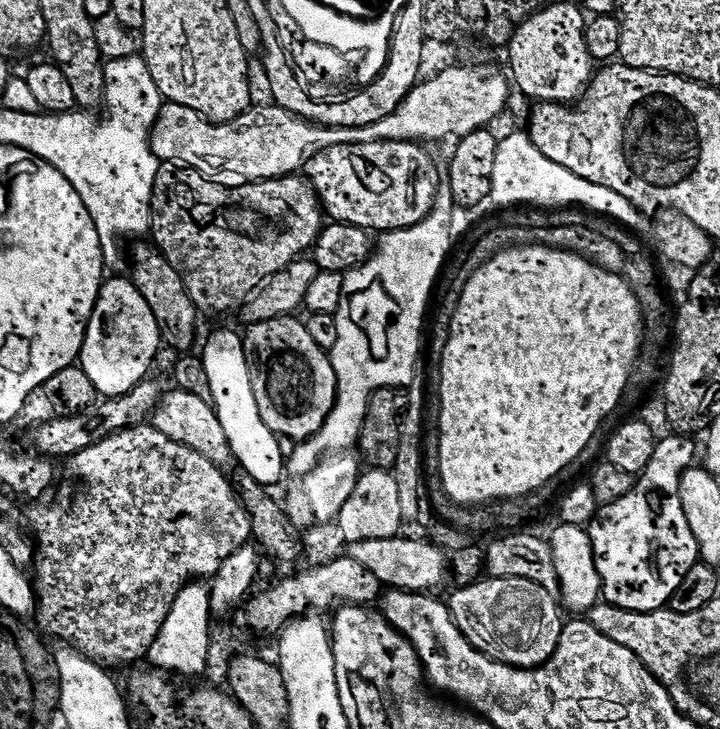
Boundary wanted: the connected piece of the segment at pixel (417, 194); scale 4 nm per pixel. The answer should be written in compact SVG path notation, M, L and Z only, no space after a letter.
M391 140L390 142L362 142L330 146L308 159L306 179L316 191L316 196L327 215L337 224L353 224L367 228L373 234L397 232L410 226L418 226L425 220L436 201L442 183L442 172L436 169L427 147L411 140Z

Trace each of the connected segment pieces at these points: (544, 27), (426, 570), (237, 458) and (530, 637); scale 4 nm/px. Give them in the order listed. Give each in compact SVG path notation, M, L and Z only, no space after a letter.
M558 2L535 12L518 26L514 38L506 45L506 52L512 67L511 79L522 95L529 96L532 102L572 104L587 93L594 75L594 61L586 46L585 23L586 13L579 3Z
M401 534L391 536L390 538L376 538L357 544L348 544L346 548L347 555L354 558L354 562L366 566L376 578L380 580L381 585L387 586L392 590L403 590L405 592L423 592L431 593L432 588L440 588L444 584L444 579L450 576L450 560L447 555L443 556L432 544L427 544L424 540L407 540L407 535Z
M228 328L214 333L204 344L202 359L206 375L210 378L212 403L218 414L218 422L222 422L222 430L226 430L233 461L240 464L239 467L248 472L254 482L273 486L286 476L286 460L278 448L278 436L273 434L270 426L266 426L266 422L262 422L262 414L258 414L243 335L239 331L231 332Z
M481 578L474 584L466 584L455 589L457 592L450 599L450 607L452 609L452 620L466 639L472 643L482 654L486 654L490 658L494 658L503 664L509 664L515 668L538 668L541 664L545 664L550 657L556 653L556 647L560 641L560 635L564 633L565 621L560 620L561 605L558 603L557 597L551 592L542 590L542 586L538 586L538 582L526 582L526 578Z

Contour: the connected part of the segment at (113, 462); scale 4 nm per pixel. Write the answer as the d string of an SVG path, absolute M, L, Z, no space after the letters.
M151 426L127 428L125 432L114 434L90 446L90 450L82 450L71 457L70 464L72 464L73 474L84 483L88 493L73 508L56 504L53 508L36 508L32 512L32 528L36 531L34 540L38 545L38 559L34 565L34 572L40 575L34 580L35 619L40 619L40 624L46 631L53 632L58 639L64 640L60 642L75 648L87 660L93 660L101 666L112 669L120 668L123 664L132 664L135 660L143 661L147 657L150 646L154 646L154 638L158 638L158 630L162 630L162 622L166 622L166 616L170 614L180 591L188 584L215 577L222 562L226 562L232 554L253 539L250 518L239 496L236 495L233 481L229 477L227 480L224 477L227 475L221 469L215 468L206 458L202 458L202 454L190 450L190 446L166 438L166 434Z

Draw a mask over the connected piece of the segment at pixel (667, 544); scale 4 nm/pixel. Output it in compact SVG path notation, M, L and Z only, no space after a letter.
M671 434L657 443L654 450L654 461L668 459L672 463L672 476L661 472L657 465L652 465L633 483L630 494L626 498L618 498L618 502L603 505L597 511L592 523L587 525L588 536L594 546L594 562L598 566L602 596L607 603L631 612L659 612L671 601L674 590L682 578L700 560L700 547L694 538L694 530L690 530L690 522L686 522L686 510L682 510L679 498L668 500L668 492L675 493L682 482L684 473L693 467L698 460L696 444L691 435Z

